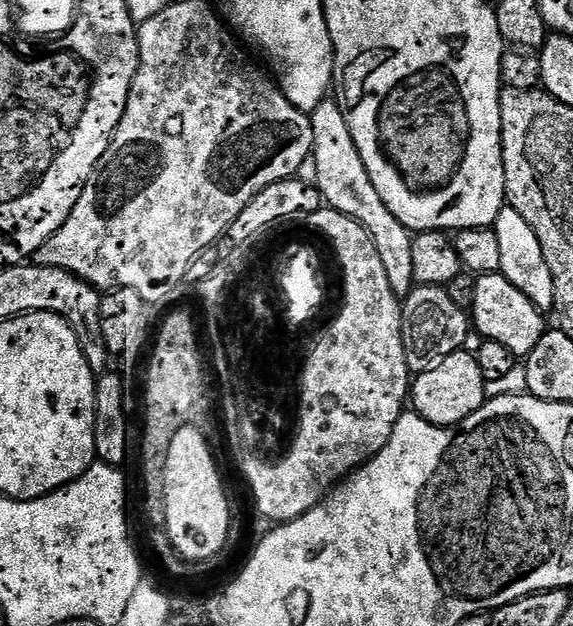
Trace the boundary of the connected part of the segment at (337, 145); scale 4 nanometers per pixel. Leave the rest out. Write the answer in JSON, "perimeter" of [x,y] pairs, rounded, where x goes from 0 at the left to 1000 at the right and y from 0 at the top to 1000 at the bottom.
{"perimeter":[[[567,157],[541,184],[548,208],[541,256],[546,264],[551,260],[548,292],[558,302],[564,324],[585,339],[618,348],[642,369],[653,393],[660,393],[660,412],[667,412],[667,425],[681,446],[681,460],[688,463],[693,478],[703,479],[724,455],[721,372],[702,355],[695,355],[688,342],[681,342],[674,323],[667,323],[660,304],[653,304],[653,291],[646,291],[646,278],[639,278],[632,246],[625,246],[625,233],[618,233],[611,201],[592,165],[585,158]]]}

